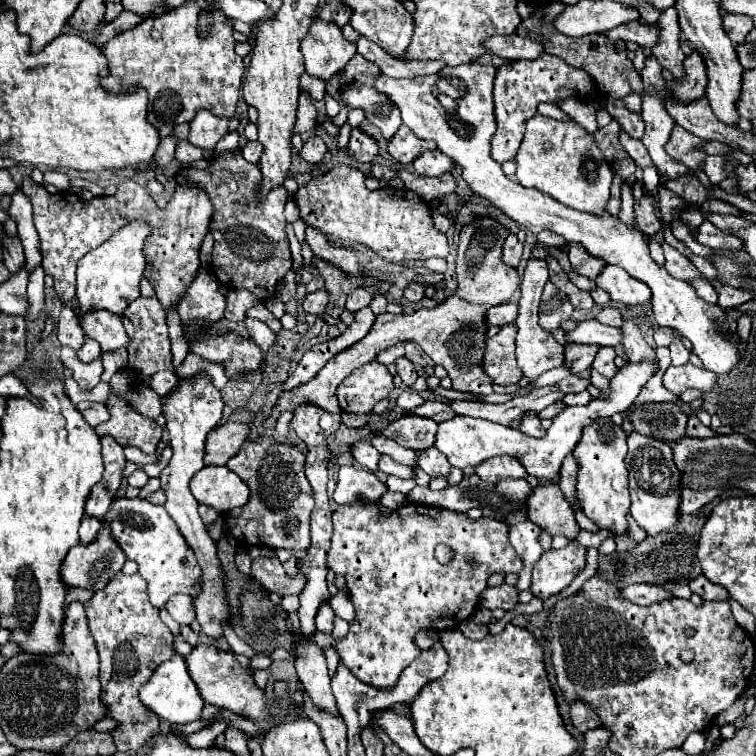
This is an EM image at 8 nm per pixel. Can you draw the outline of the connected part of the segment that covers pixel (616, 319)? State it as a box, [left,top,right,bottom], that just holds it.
[596,307,624,327]

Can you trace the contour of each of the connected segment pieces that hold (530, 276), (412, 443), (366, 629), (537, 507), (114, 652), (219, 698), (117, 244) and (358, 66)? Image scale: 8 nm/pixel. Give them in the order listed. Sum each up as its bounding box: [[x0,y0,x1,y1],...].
[[516,259,564,381],[382,415,438,449],[328,503,522,687],[528,485,582,541],[84,573,176,751],[186,643,272,723],[76,221,150,315],[326,55,402,139]]

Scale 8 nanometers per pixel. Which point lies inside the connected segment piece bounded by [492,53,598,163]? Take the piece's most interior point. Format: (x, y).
(519, 87)

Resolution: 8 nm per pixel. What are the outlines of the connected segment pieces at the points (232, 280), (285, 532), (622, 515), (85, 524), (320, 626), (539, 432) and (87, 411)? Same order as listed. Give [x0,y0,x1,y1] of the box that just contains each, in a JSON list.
[[174,149,292,301],[224,435,314,549],[574,419,630,533],[80,515,102,545],[316,601,334,633],[518,411,546,437],[76,401,110,427]]

